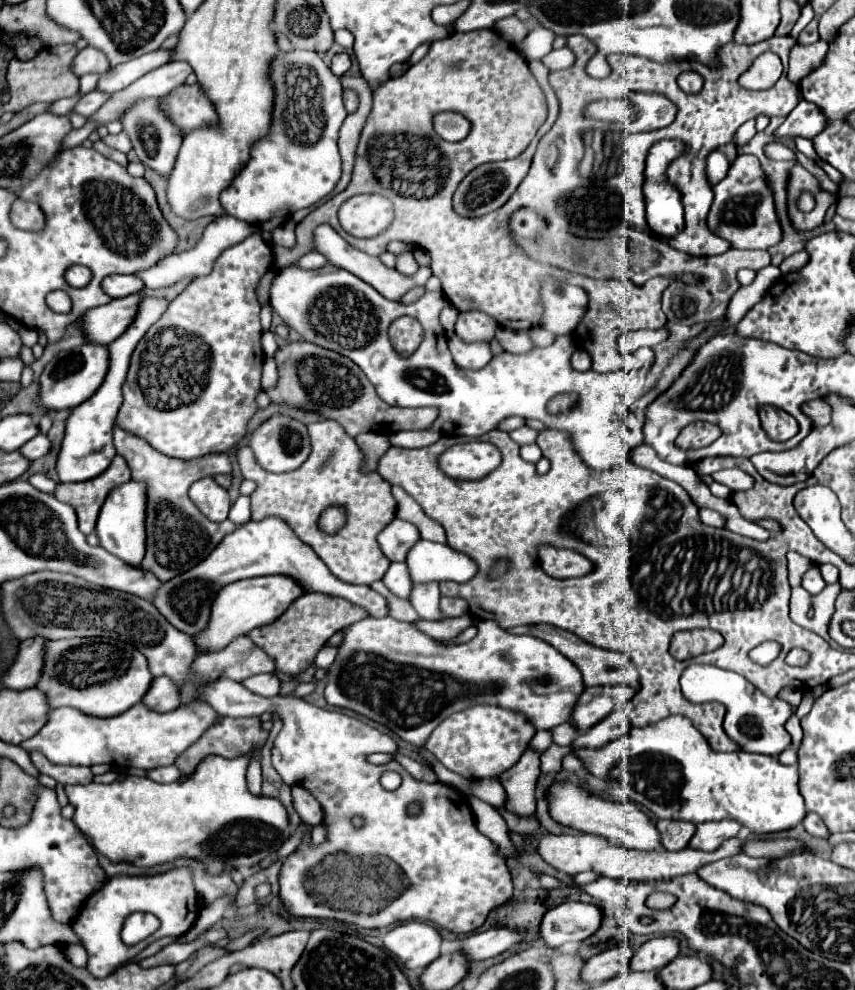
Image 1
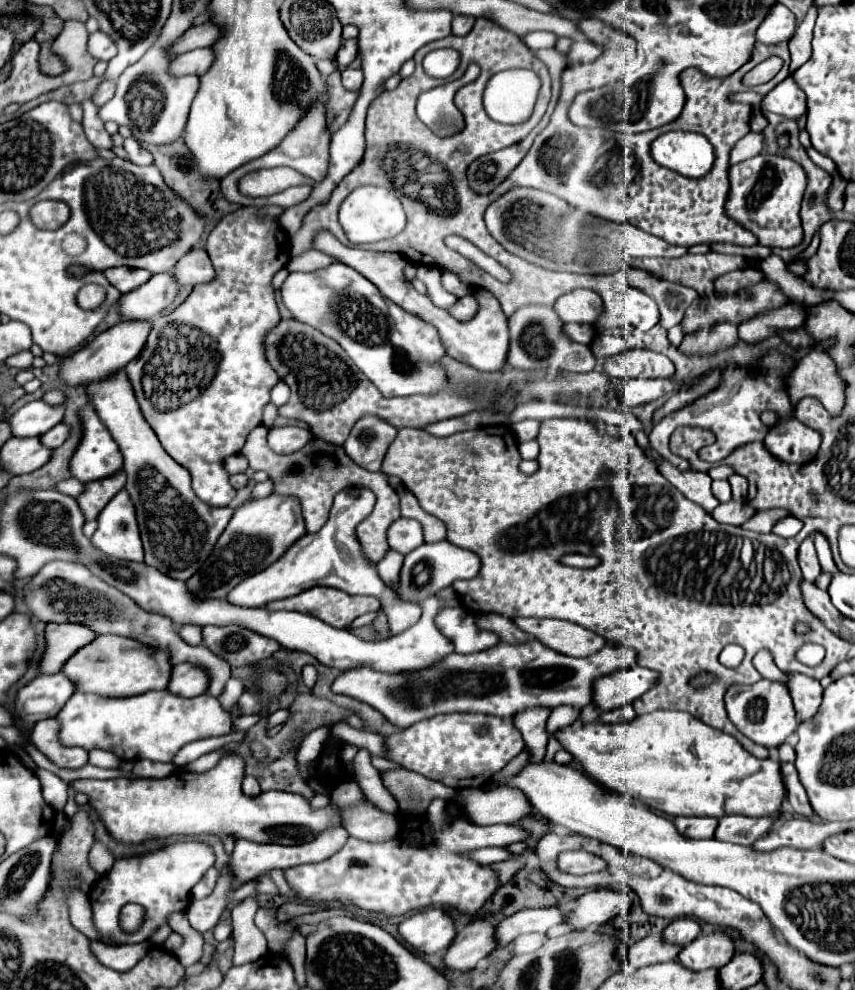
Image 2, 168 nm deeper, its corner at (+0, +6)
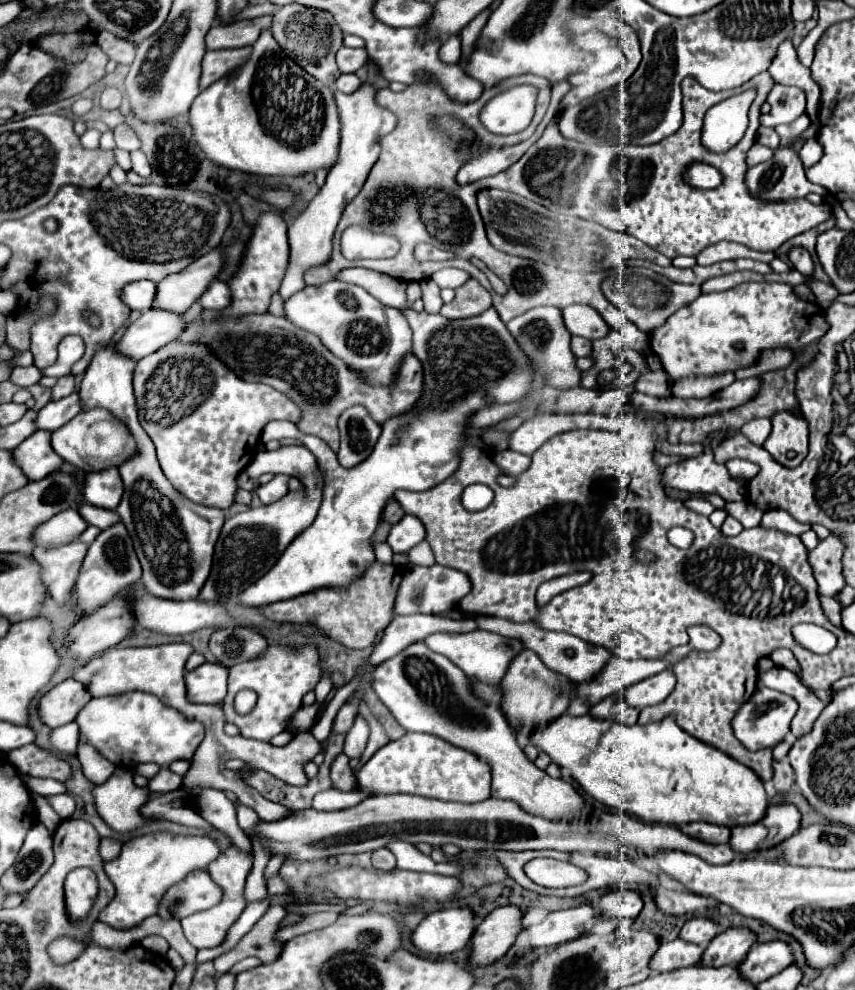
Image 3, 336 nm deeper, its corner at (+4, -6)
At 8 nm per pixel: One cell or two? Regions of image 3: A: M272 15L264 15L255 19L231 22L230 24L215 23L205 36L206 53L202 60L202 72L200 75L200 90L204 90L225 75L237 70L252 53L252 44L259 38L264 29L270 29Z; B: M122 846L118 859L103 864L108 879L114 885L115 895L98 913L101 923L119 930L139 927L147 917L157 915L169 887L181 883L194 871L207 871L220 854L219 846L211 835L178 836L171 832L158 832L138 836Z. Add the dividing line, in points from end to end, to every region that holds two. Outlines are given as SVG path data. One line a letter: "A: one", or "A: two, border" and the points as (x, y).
A: two, border (251, 46), (228, 48), (206, 50)
B: one

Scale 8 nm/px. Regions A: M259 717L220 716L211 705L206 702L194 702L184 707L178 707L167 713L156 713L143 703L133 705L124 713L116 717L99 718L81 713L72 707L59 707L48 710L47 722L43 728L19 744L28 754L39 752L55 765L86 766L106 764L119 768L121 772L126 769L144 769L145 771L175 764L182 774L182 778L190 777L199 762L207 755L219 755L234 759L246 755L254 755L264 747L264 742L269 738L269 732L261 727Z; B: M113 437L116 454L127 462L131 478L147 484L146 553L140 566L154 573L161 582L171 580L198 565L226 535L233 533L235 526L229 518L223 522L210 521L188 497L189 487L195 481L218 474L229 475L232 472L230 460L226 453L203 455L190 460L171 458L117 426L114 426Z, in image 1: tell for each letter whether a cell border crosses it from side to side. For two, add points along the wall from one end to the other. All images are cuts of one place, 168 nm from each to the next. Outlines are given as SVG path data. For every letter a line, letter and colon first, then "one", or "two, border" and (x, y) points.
A: two, border (219, 715), (195, 741), (174, 759), (174, 763)
B: one

